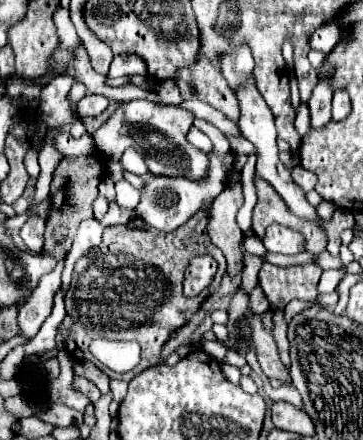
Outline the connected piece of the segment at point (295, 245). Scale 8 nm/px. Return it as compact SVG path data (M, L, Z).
M269 225L265 229L263 244L265 248L272 253L282 253L284 255L293 255L305 250L305 238L297 231L291 231L283 225Z

